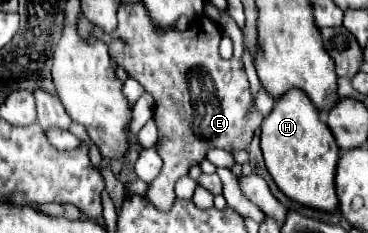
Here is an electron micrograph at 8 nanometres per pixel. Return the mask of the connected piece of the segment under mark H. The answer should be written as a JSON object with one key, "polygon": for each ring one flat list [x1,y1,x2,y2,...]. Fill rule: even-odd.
{"polygon":[[298,89,288,91,276,101,272,113,266,117,266,121,262,121,260,129,260,147,264,153,266,169,278,189,304,207,334,213,338,209,334,175,340,159,340,149,332,137,332,131,322,121,308,95]]}

